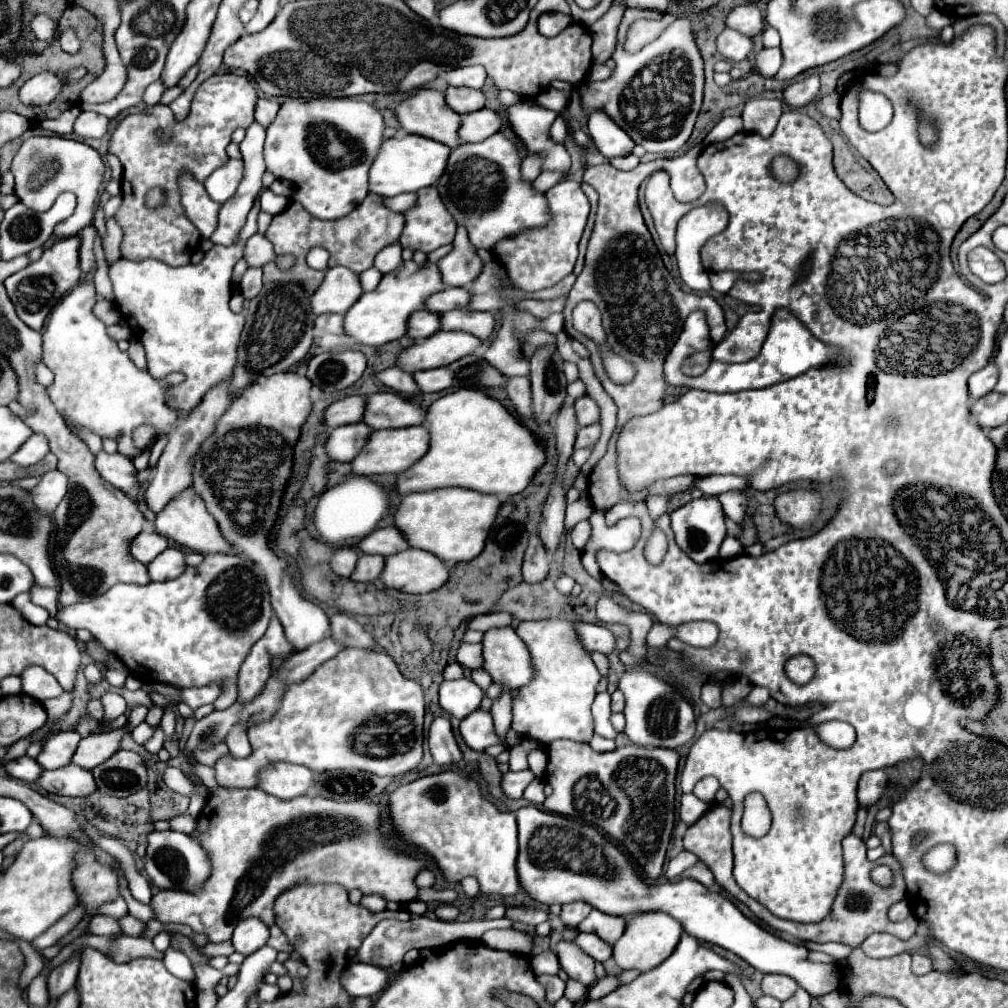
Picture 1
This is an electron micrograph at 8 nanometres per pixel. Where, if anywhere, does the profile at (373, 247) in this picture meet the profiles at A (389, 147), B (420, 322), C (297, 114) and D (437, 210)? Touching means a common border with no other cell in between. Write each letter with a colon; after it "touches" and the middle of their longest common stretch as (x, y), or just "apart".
A: touches (376, 193)
B: apart
C: touches (323, 218)
D: touches (402, 227)

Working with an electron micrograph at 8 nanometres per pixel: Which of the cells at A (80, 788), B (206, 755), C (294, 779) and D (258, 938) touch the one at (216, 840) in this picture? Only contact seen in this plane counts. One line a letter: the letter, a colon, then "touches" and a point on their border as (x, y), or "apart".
A: apart
B: touches (202, 763)
C: touches (278, 796)
D: touches (247, 918)

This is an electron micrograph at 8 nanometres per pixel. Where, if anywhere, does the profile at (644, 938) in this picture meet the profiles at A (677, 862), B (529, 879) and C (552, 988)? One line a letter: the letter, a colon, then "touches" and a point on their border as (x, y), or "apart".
A: apart
B: touches (662, 912)
C: apart

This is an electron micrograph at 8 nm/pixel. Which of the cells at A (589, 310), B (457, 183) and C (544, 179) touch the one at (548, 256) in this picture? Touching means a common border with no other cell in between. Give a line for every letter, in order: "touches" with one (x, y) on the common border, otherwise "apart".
A: apart
B: touches (530, 228)
C: touches (556, 184)

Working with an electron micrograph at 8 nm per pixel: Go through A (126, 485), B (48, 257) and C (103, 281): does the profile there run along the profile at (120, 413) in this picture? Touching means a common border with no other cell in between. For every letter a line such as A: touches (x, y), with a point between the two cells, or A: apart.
A: touches (124, 455)
B: touches (58, 303)
C: touches (93, 285)

